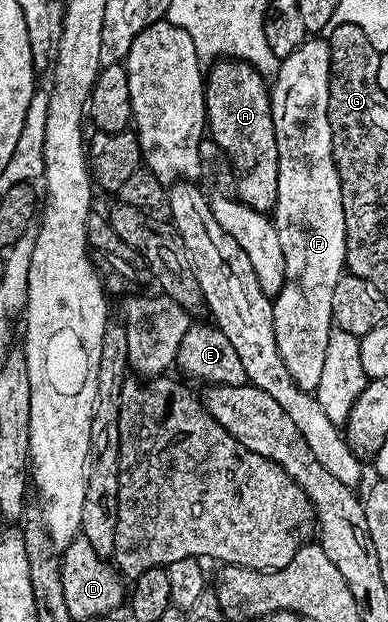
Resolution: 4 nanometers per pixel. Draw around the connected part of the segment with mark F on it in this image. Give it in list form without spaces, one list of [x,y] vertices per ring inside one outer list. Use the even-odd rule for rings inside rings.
[[[311,36],[288,58],[282,59],[279,71],[273,75],[271,91],[271,115],[273,128],[277,136],[277,156],[279,157],[279,171],[277,172],[277,204],[273,211],[273,221],[277,228],[277,237],[281,240],[281,252],[285,252],[285,284],[281,292],[274,295],[271,307],[273,308],[273,330],[277,336],[277,350],[281,352],[281,360],[285,368],[289,368],[289,376],[297,384],[297,388],[314,392],[321,384],[321,371],[325,365],[325,352],[329,348],[329,336],[333,329],[333,288],[337,288],[337,280],[345,272],[347,264],[347,237],[345,236],[345,212],[343,211],[343,197],[341,196],[341,179],[335,167],[333,156],[333,132],[329,124],[329,80],[331,79],[331,47],[322,37]]]

